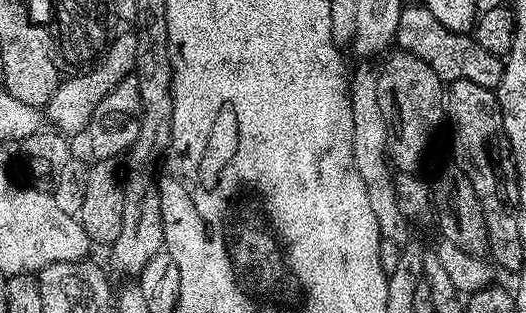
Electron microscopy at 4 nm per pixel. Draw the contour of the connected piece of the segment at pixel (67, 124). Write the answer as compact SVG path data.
M127 30L116 40L114 37L110 41L106 56L95 67L90 68L88 72L71 74L60 79L59 85L50 93L51 101L47 104L47 112L45 108L46 119L47 116L51 119L50 127L64 134L86 133L87 124L93 118L93 110L97 110L97 102L101 102L101 98L105 98L105 94L109 94L109 90L117 86L117 82L121 82L126 76L134 73L136 62L137 38L134 31Z

